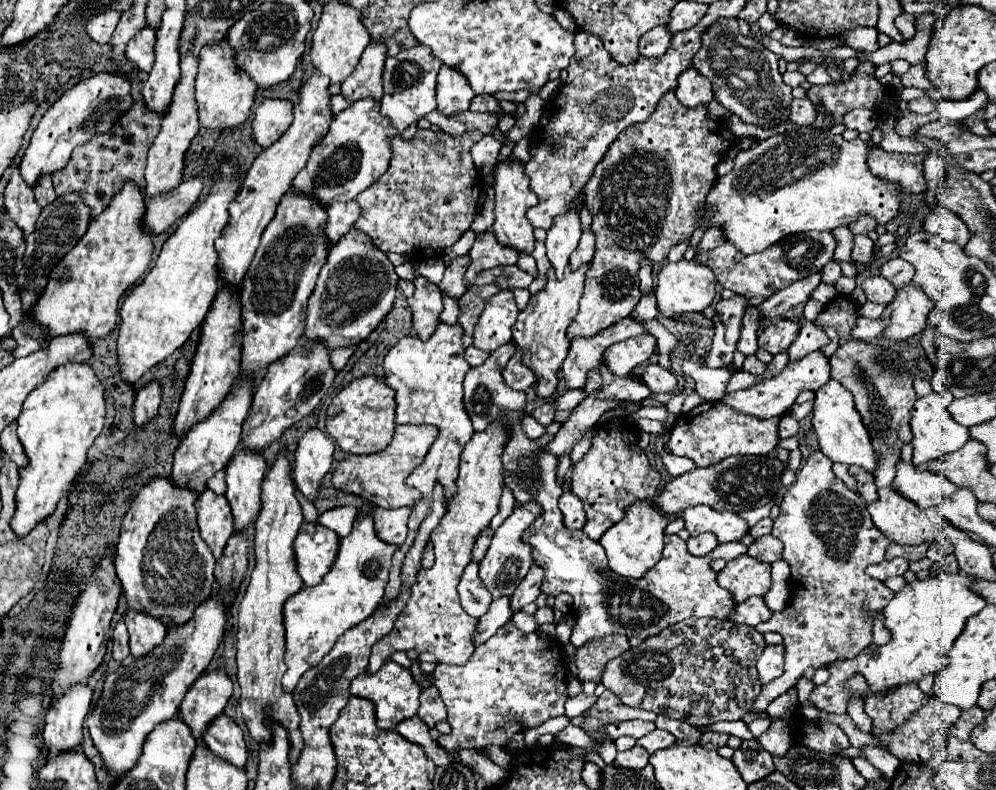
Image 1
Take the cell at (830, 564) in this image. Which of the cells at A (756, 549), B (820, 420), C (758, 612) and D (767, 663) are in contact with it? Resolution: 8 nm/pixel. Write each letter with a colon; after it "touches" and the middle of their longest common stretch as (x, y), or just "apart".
A: touches (780, 541)
B: touches (826, 455)
C: touches (765, 621)
D: touches (783, 665)

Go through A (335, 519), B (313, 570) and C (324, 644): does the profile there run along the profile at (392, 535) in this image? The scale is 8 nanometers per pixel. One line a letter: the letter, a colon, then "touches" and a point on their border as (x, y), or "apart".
A: apart
B: apart
C: touches (378, 534)

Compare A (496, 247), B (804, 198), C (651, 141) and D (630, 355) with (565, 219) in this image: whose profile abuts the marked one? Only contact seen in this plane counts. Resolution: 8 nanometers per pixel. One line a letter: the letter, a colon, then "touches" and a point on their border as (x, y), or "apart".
A: apart
B: apart
C: touches (583, 198)
D: apart

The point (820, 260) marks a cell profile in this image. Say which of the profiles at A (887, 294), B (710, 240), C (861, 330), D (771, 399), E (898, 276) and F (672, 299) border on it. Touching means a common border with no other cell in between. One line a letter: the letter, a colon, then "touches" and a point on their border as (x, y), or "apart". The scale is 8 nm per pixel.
A: apart
B: touches (713, 247)
C: apart
D: apart
E: apart
F: touches (710, 267)

